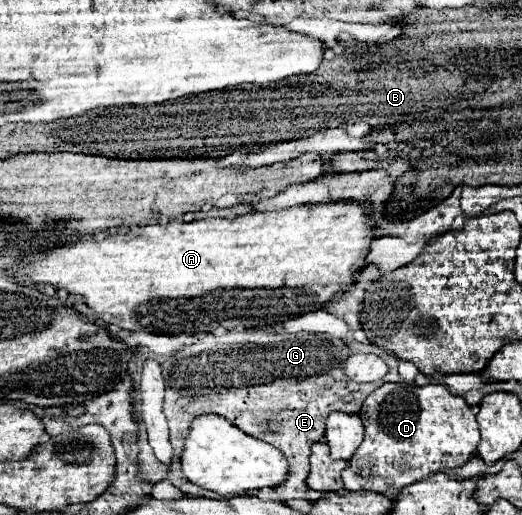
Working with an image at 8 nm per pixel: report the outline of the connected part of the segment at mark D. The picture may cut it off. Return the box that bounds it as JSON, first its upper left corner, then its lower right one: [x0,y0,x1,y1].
[343,383,479,495]

